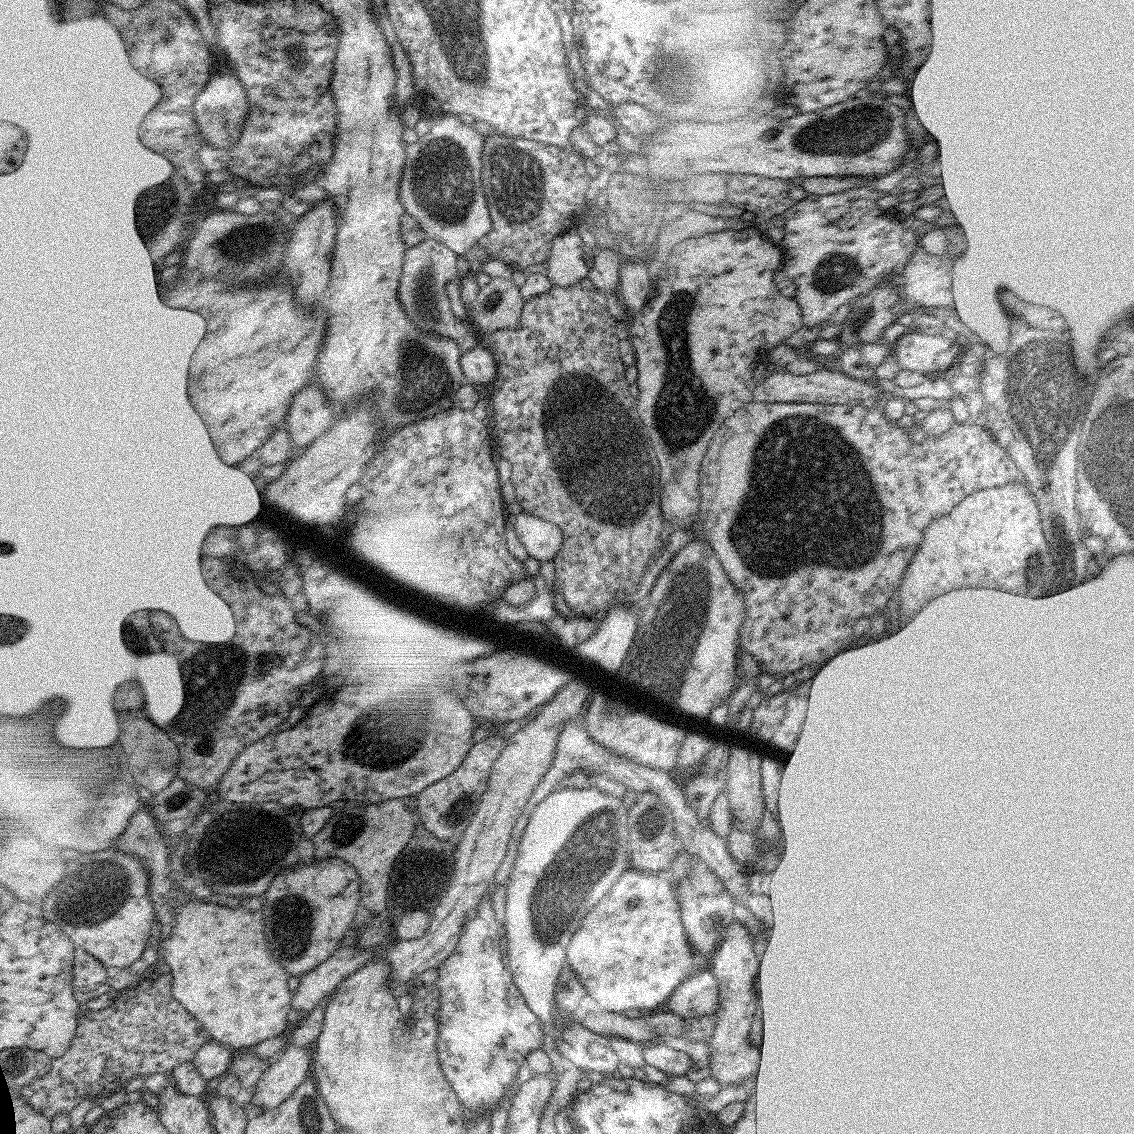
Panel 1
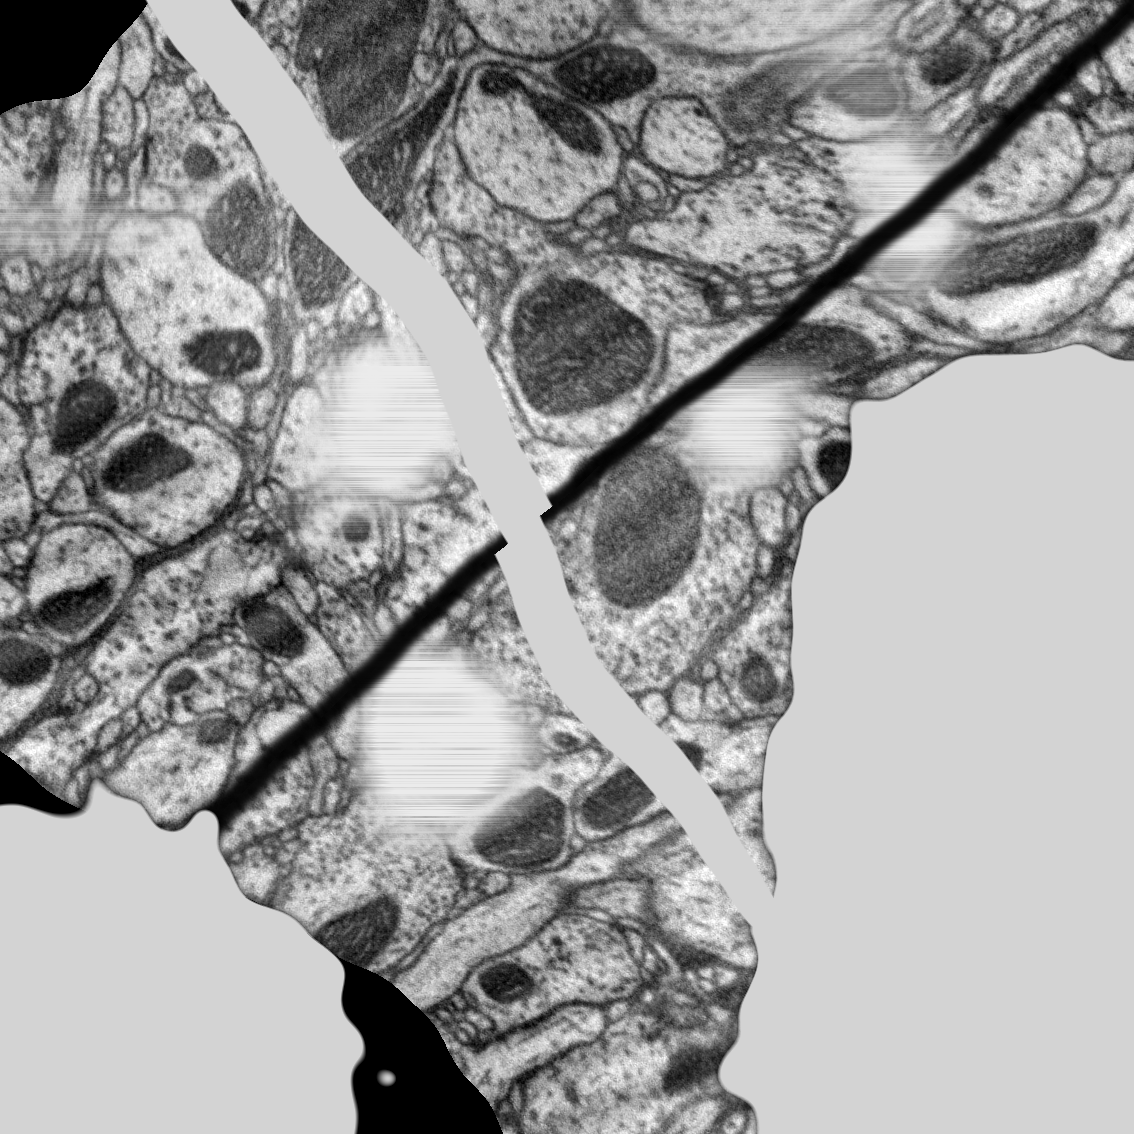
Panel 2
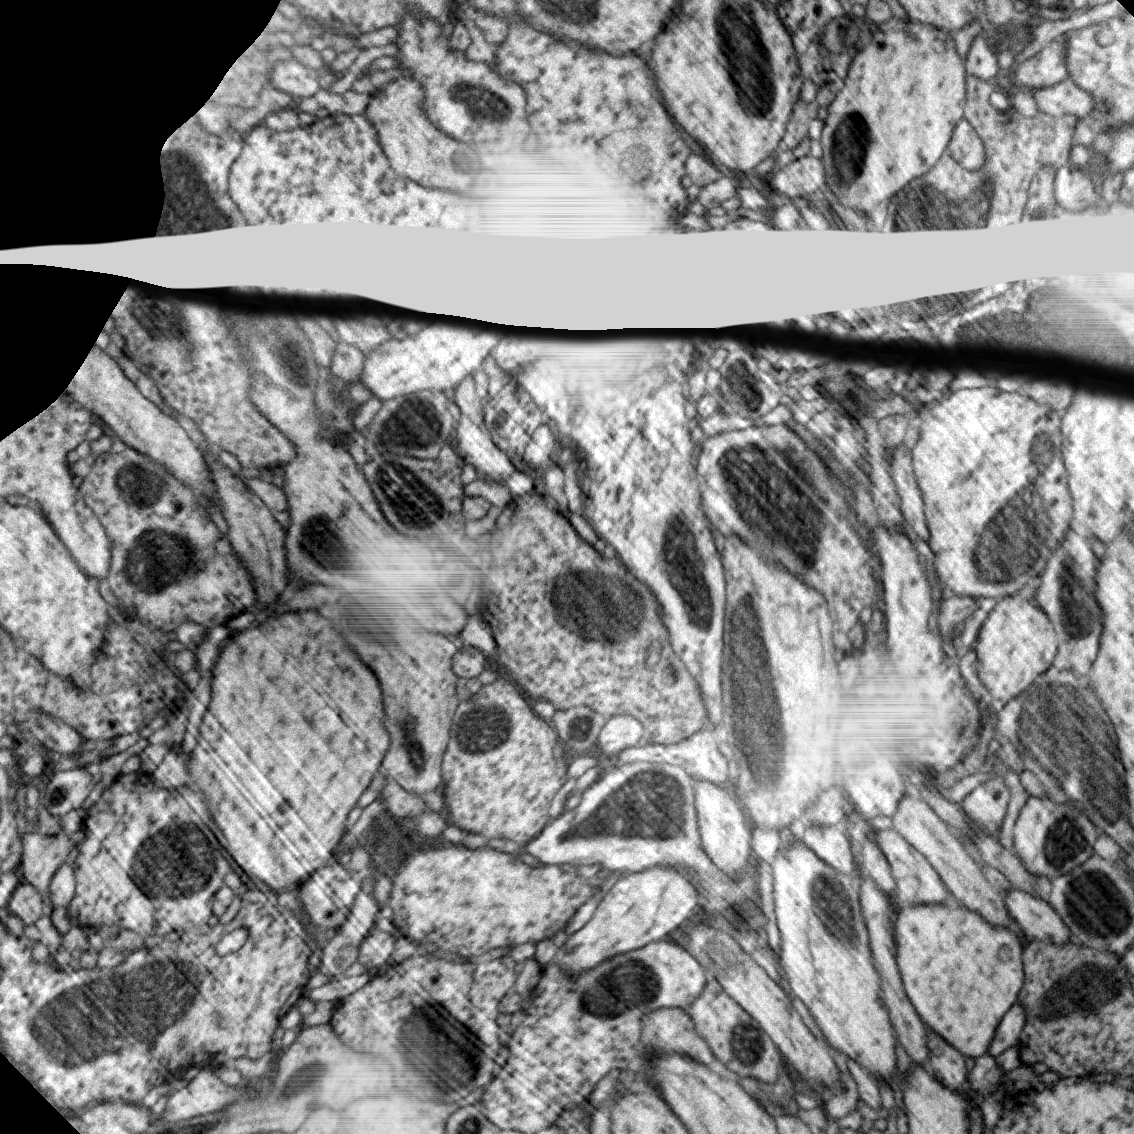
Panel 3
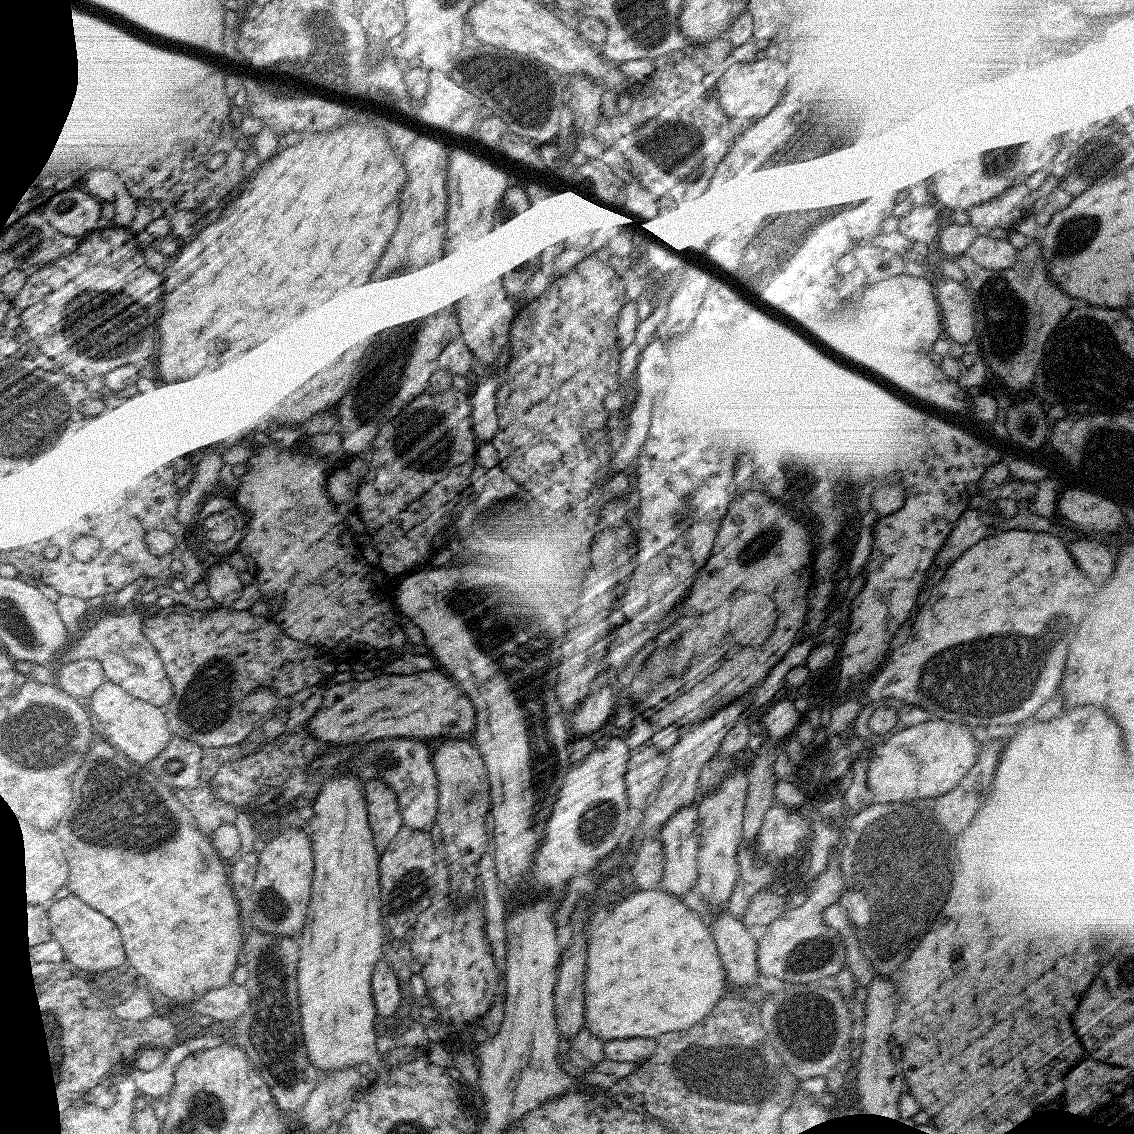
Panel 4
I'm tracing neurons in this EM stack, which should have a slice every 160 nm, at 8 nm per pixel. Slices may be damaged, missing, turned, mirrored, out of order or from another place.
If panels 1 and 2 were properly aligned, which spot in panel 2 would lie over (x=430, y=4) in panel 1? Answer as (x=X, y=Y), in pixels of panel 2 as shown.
(x=389, y=933)

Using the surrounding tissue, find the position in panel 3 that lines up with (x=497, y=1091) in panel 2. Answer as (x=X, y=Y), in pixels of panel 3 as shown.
(x=8, y=487)

